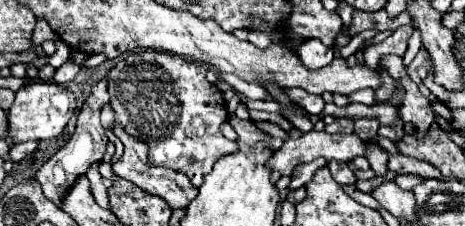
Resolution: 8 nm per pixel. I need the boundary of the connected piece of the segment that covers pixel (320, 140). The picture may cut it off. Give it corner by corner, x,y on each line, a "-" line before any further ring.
309,131
297,139
287,139
281,149
273,151
267,167
271,171
279,171
281,175
291,175
297,163
307,163
317,157
325,157
327,161
351,161
355,155
365,153
365,141
355,133
351,135
329,135
325,131

